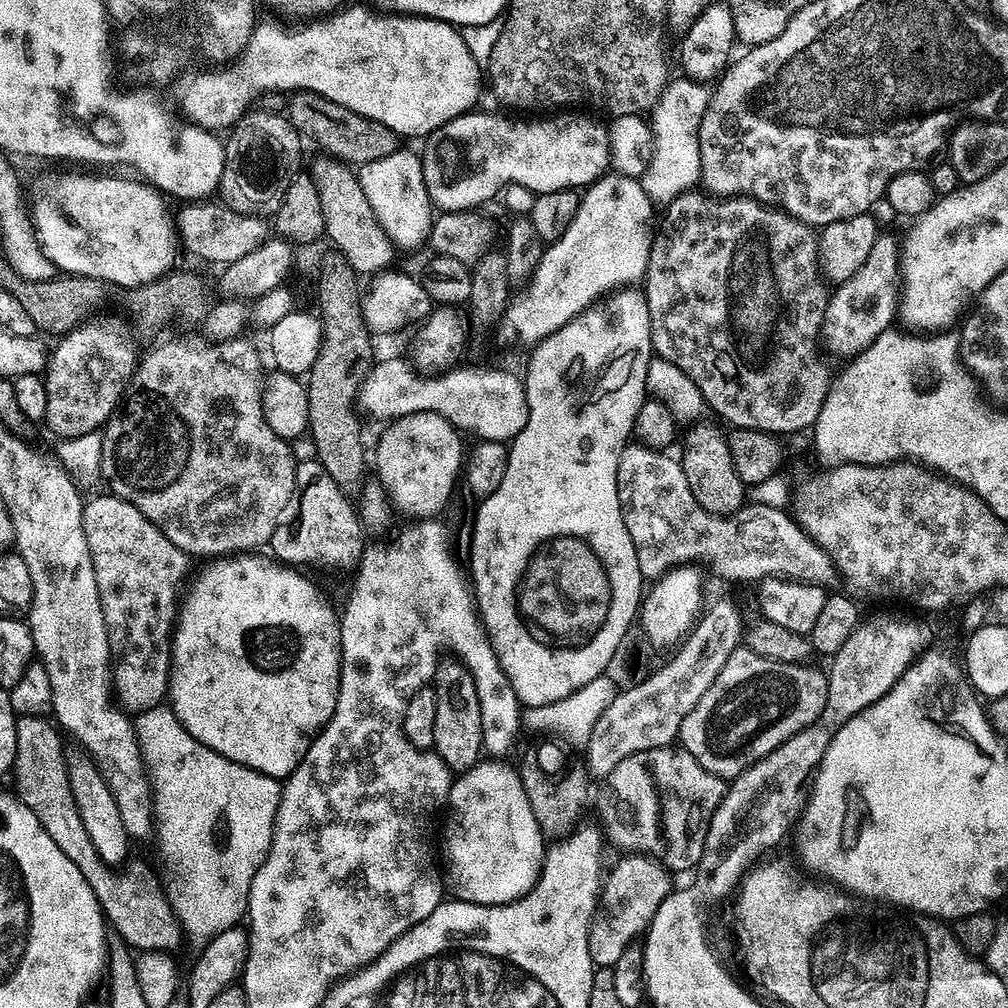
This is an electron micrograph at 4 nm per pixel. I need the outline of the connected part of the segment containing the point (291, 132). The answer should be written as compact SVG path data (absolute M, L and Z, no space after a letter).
M248 112L241 120L239 117L224 140L224 165L218 189L224 207L261 218L267 217L267 212L275 214L290 182L301 175L300 143L302 137L287 115Z

